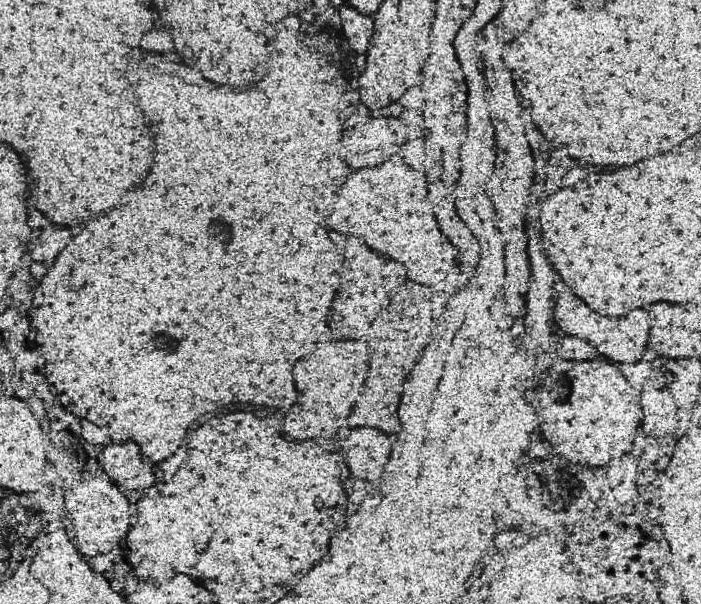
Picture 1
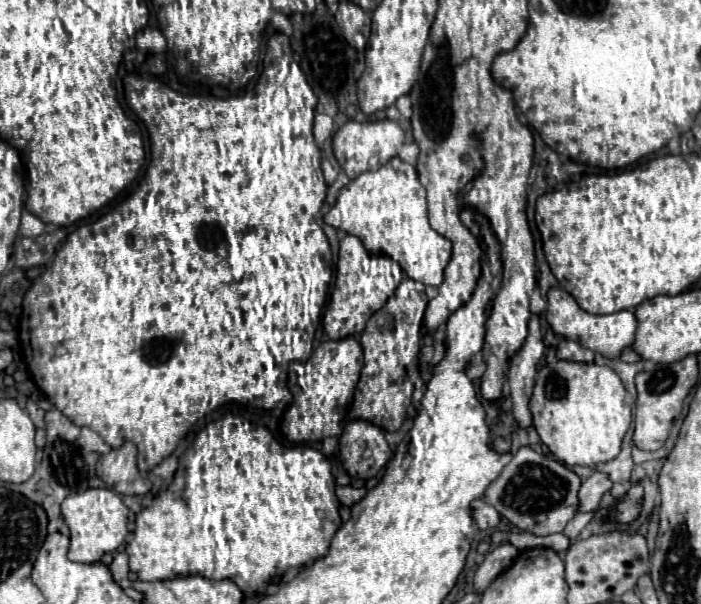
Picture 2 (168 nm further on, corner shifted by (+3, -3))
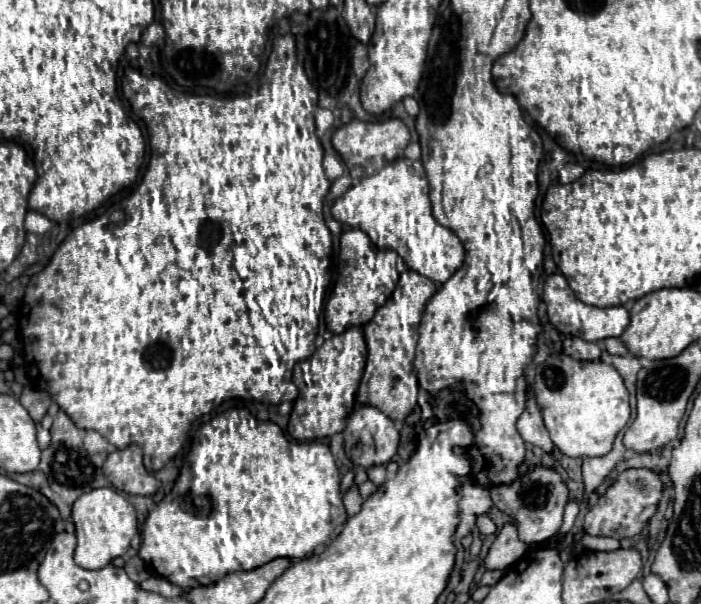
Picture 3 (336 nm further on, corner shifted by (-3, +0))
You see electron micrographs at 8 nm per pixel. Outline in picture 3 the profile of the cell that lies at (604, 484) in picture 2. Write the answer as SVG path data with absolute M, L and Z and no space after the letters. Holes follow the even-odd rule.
M572 500L572 502L566 506L566 510L564 510L564 524L562 524L562 528L560 528L562 534L570 532L572 524L574 524L574 520L576 520L576 516L578 516L578 510L580 510L580 502L578 502L578 500Z

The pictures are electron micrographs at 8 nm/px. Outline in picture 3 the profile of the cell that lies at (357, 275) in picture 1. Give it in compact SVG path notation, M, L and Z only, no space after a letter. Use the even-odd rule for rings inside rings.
M346 230L340 240L340 276L336 278L333 291L324 306L326 324L330 332L342 334L352 326L364 326L372 320L374 312L392 296L399 272L396 268L398 254L394 250L376 252L370 246L368 234L362 230Z

